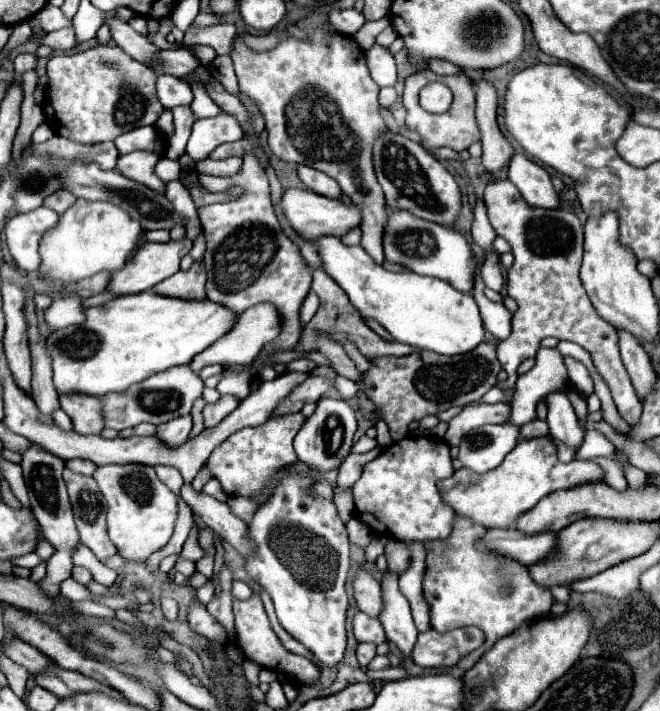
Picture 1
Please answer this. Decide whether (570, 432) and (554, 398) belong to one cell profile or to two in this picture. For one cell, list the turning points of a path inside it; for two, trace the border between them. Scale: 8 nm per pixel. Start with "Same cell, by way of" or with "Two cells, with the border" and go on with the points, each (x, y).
Same cell, by way of (568, 426)

